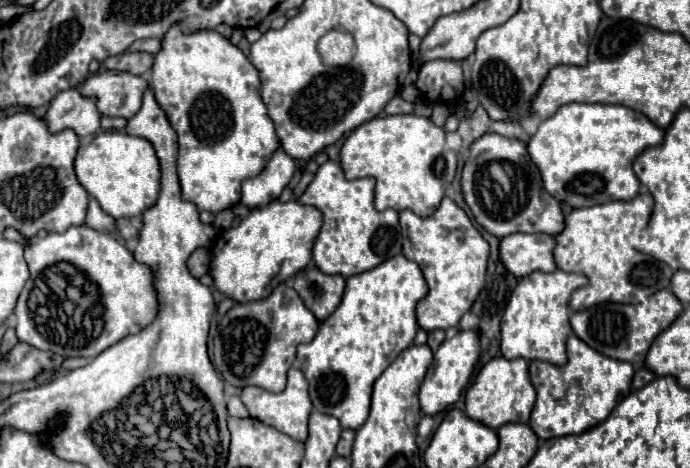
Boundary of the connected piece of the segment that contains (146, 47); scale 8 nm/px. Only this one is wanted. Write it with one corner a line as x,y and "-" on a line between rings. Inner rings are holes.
144,39
135,42
125,52
148,52
156,54
160,51
161,47
157,39

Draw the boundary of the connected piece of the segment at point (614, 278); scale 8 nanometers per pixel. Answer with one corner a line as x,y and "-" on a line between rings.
640,192
636,198
628,200
628,202
608,202
608,204
600,204
590,206
590,208
578,208
572,210
566,216
566,226
564,230
556,236
556,248
554,248
554,260
558,264
560,270
564,272
582,272
588,276
590,284
582,290
576,290
572,294
570,300
570,310
578,312
578,310
586,310
592,308
596,304
604,304
604,302
622,302
622,304
640,304
644,302
648,296
652,296
656,290
668,288
670,280
672,280
672,268
664,262
658,262
656,258
638,252
632,244
630,238
632,234
640,234
642,228
646,228
650,214
654,208
654,198
648,192

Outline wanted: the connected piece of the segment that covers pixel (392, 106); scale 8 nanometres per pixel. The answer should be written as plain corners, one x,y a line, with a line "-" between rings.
396,96
394,100
390,100
390,104
384,110
386,114
412,114
414,112
414,104
402,100
400,96

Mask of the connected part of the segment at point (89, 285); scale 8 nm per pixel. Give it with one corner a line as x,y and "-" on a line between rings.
70,226
66,232
52,232
44,238
25,239
13,228
3,232
5,239
26,244
26,262
30,266
30,280
20,292
16,304
16,336
38,350
54,352
66,358
96,358
100,352
120,342
130,334
138,334
158,316
158,292
154,288
154,272
150,266
136,262
134,254
116,240
110,232
100,232
90,226

